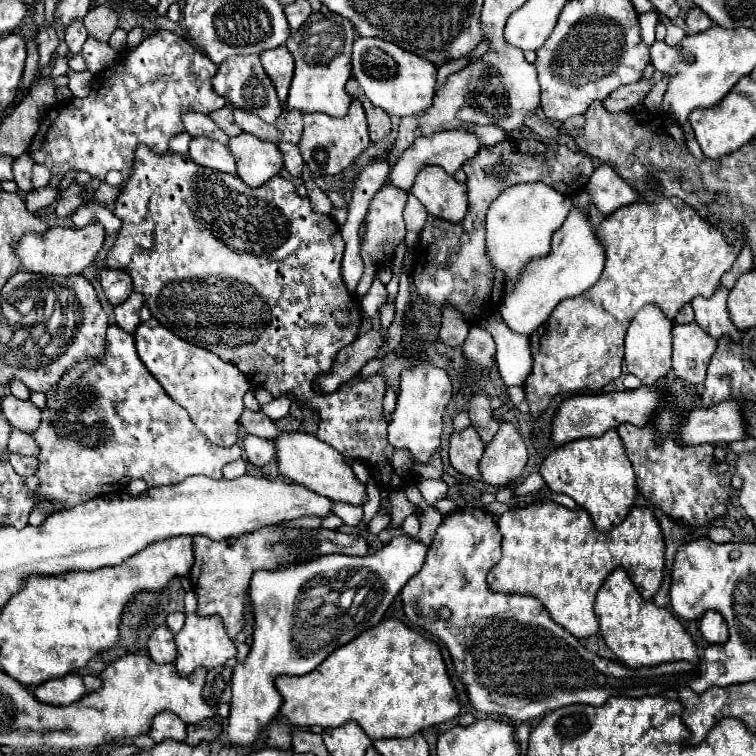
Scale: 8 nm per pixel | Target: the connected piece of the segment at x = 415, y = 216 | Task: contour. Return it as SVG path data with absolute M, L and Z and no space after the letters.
M409 196L405 212L403 212L403 218L405 218L405 224L407 224L405 243L408 248L414 248L419 241L427 216L429 214L427 214L425 208L421 208L421 202L415 196Z

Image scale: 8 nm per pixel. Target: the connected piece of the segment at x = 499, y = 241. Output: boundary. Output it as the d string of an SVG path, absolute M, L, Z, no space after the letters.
M543 182L511 186L491 204L487 212L487 252L491 264L497 270L503 270L509 284L515 280L515 276L519 276L531 258L549 254L551 236L557 228L561 228L571 208L571 198L555 192Z

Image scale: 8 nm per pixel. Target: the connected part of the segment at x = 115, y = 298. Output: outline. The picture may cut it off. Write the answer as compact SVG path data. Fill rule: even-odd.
M105 268L101 272L101 288L103 288L107 300L111 302L111 306L117 306L117 304L125 302L133 294L131 276L123 270Z

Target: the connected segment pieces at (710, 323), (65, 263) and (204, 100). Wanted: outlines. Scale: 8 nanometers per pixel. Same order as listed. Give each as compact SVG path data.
M723 286L715 290L711 298L695 298L691 302L695 310L695 322L715 340L721 340L723 336L731 336L731 340L739 340L741 332L731 324L729 312L727 312L727 294Z
M87 224L85 228L49 228L45 234L25 234L17 246L15 254L19 254L21 266L27 272L45 274L45 276L71 276L81 274L97 256L99 250L103 250L105 234L103 226L99 224Z
M161 30L135 50L123 52L117 64L95 74L87 98L71 98L67 104L53 106L41 122L29 154L37 164L49 166L53 174L83 170L99 180L105 180L111 170L129 174L139 142L165 154L169 140L183 132L185 112L211 114L227 104L211 86L215 72L217 66L185 38Z

